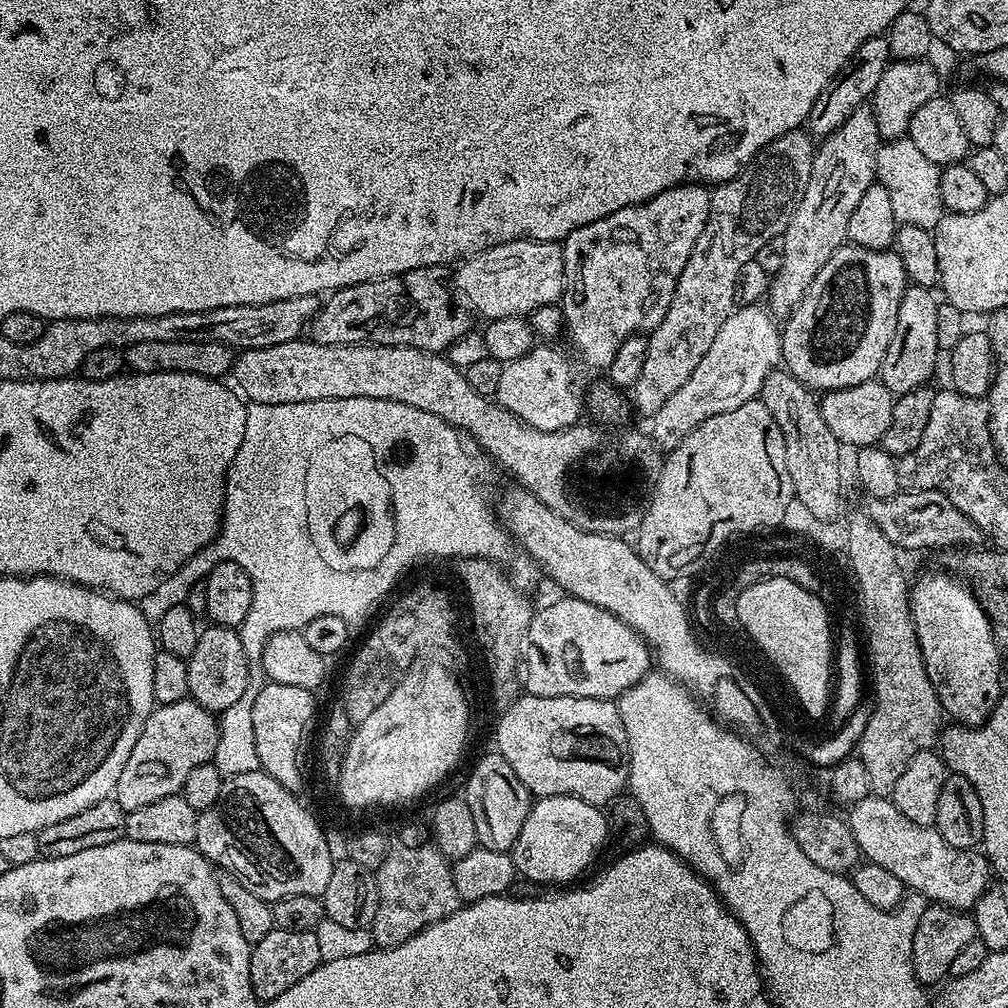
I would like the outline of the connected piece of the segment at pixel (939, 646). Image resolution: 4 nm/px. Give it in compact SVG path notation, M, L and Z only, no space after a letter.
M928 572L918 577L916 585L911 585L908 605L912 608L912 621L916 623L916 637L922 650L924 669L938 694L941 709L947 715L949 712L957 725L982 726L1002 695L1000 648L992 637L994 625L975 596L955 575L944 572Z

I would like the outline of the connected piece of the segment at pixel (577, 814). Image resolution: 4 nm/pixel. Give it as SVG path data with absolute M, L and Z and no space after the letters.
M542 796L533 799L522 830L510 853L517 873L534 884L568 886L596 860L610 837L610 820L597 805L577 796Z

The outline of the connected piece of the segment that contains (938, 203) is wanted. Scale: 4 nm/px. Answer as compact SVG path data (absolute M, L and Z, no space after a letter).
M888 138L883 141L876 155L876 180L890 194L890 207L894 209L897 221L900 224L910 226L922 226L929 230L935 229L937 222L946 214L944 203L942 202L942 190L940 189L941 165L930 162L930 158L925 158L914 146L914 142L907 138Z

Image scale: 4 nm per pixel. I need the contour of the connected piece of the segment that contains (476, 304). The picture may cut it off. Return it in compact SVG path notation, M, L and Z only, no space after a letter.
M515 240L487 248L476 256L469 256L455 269L455 291L459 295L461 292L463 303L475 315L477 312L484 316L485 321L511 316L531 317L538 306L555 304L563 297L563 253L563 247L551 240Z

